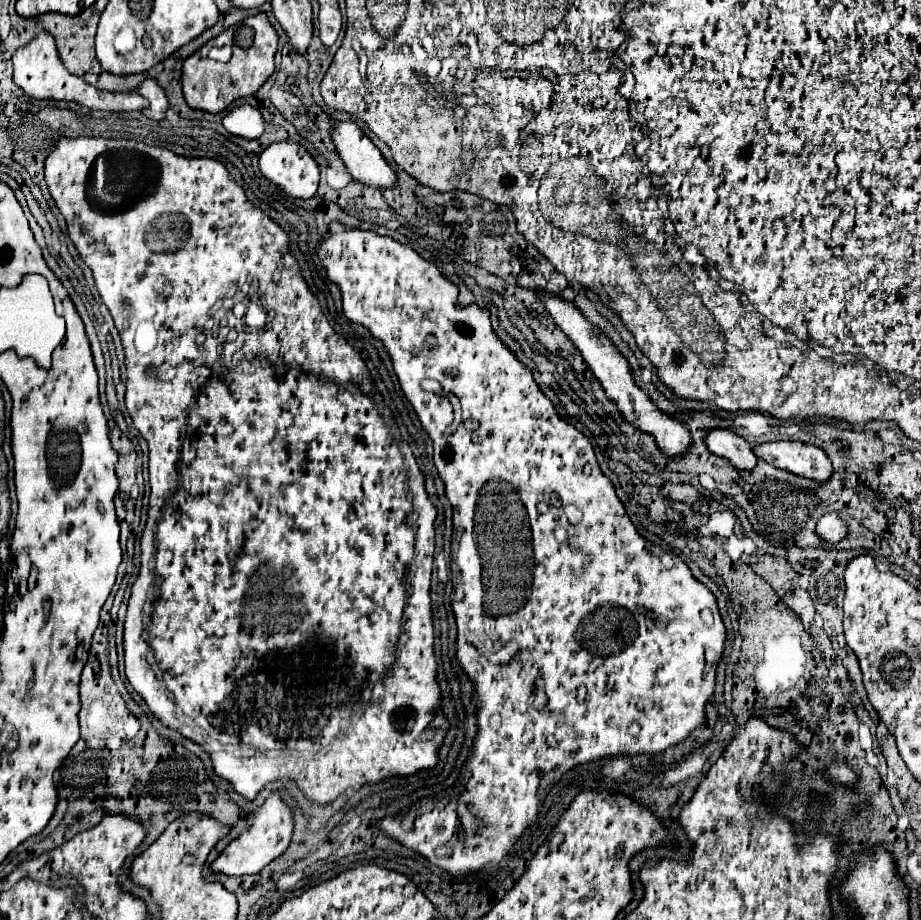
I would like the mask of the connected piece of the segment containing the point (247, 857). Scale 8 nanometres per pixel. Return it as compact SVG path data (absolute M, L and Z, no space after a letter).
M274 791L266 803L260 807L260 811L254 817L254 823L250 825L248 831L244 831L236 841L232 841L220 857L212 863L212 871L220 871L226 875L256 875L260 873L268 863L272 863L276 857L280 857L290 841L292 841L292 831L294 831L294 813L288 807L288 803L282 799L278 791Z

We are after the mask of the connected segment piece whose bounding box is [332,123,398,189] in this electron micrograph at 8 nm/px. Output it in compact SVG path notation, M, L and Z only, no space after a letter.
M354 123L334 125L334 145L354 181L378 189L398 187L398 177L382 157L380 149Z

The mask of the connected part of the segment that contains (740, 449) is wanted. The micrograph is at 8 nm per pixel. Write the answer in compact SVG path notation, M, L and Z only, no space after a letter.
M706 429L704 443L710 453L728 459L732 465L736 465L736 469L752 469L752 465L758 461L758 457L752 453L750 443L730 429Z

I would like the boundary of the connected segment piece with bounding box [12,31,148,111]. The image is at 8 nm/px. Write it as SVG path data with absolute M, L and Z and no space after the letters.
M48 31L38 33L28 45L20 47L12 55L12 65L14 65L14 83L30 97L36 99L62 99L62 101L74 101L90 109L104 109L104 111L140 111L148 101L140 97L138 93L110 93L110 91L100 91L92 87L90 83L82 81L80 77L72 75L56 49L56 39Z

